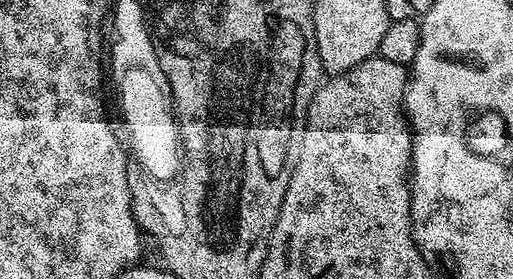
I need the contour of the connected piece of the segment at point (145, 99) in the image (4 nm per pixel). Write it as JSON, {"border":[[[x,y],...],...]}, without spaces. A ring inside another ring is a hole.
{"border":[[[130,66],[128,79],[118,79],[120,89],[120,107],[124,110],[124,119],[128,122],[128,135],[132,138],[132,147],[149,176],[157,179],[172,179],[180,162],[176,160],[175,132],[168,125],[169,112],[160,99],[161,87],[156,87],[148,79],[145,71]]]}

